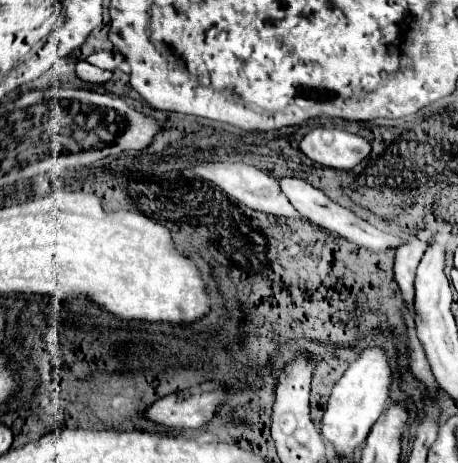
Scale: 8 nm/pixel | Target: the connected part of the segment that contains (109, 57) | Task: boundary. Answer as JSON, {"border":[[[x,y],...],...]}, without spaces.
{"border":[[[97,51],[97,53],[89,55],[85,61],[91,63],[91,65],[95,65],[95,67],[99,67],[99,69],[113,71],[123,61],[123,55],[119,51]]]}

